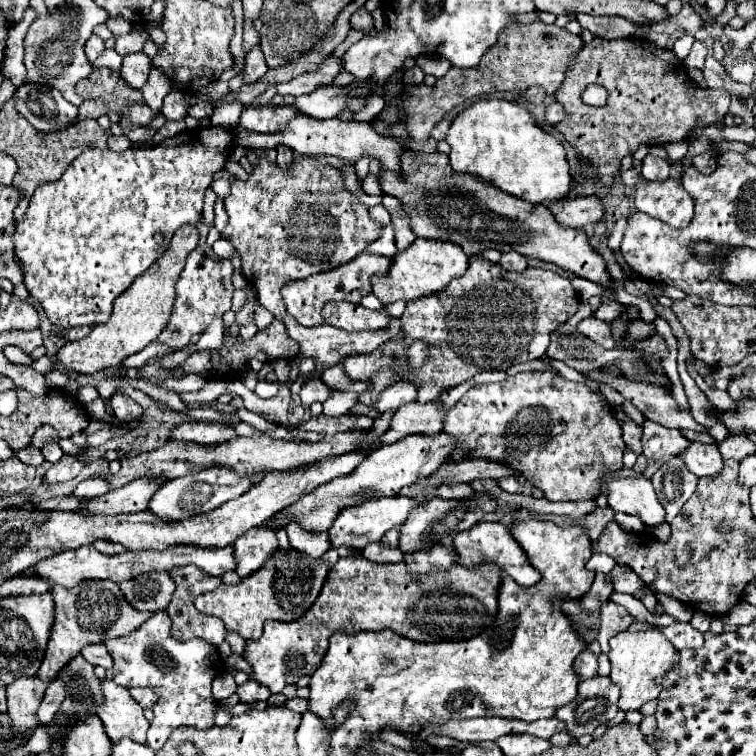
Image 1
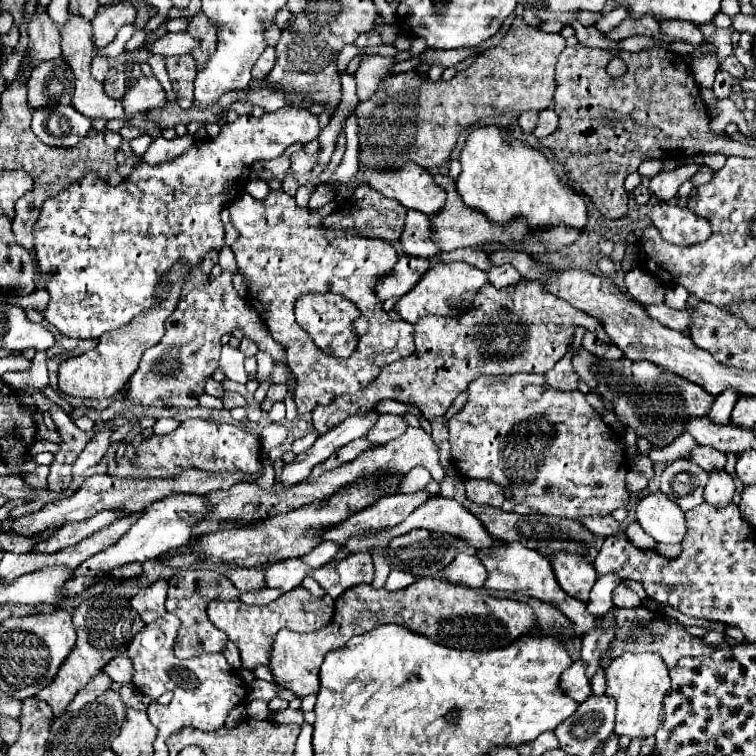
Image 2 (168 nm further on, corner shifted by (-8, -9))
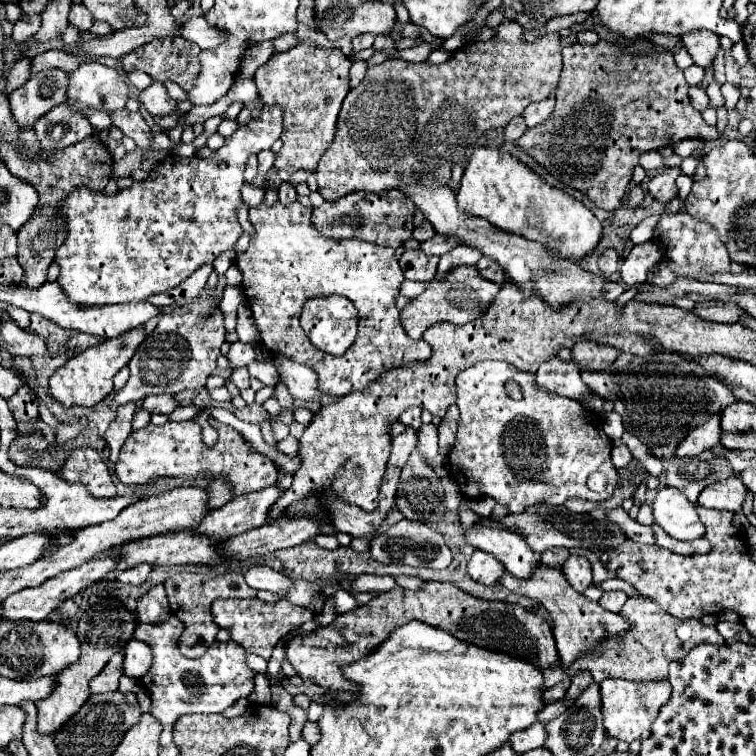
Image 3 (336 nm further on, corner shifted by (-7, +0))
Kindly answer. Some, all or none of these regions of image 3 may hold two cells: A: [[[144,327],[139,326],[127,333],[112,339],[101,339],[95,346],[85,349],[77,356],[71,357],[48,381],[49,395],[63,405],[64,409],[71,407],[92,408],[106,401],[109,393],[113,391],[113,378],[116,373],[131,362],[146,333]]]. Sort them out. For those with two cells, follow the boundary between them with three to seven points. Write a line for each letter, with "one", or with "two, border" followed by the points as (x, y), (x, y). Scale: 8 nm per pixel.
A: one

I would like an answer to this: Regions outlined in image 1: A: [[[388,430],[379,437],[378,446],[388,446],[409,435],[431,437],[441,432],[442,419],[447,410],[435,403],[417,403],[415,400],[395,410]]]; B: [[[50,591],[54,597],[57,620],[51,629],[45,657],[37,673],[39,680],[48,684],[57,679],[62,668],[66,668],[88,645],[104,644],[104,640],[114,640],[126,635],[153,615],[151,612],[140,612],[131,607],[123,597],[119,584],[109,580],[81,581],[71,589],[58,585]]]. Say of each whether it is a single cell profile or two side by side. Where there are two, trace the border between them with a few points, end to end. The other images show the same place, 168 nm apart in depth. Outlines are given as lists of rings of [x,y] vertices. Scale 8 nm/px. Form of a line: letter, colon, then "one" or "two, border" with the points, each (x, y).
A: one
B: one

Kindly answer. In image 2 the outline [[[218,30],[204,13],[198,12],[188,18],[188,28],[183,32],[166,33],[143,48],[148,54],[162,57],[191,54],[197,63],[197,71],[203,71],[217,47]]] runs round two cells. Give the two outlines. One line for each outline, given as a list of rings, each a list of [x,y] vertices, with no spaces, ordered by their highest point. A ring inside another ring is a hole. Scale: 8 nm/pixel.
[[[198,12],[195,16],[188,18],[188,28],[183,33],[197,38],[199,47],[191,52],[197,63],[197,71],[203,71],[206,67],[207,59],[214,54],[218,44],[218,26],[213,24],[204,13]]]
[[[177,32],[166,33],[165,36],[150,42],[150,44],[146,44],[143,48],[148,54],[167,57],[191,54],[197,47],[199,47],[197,38],[187,33]]]

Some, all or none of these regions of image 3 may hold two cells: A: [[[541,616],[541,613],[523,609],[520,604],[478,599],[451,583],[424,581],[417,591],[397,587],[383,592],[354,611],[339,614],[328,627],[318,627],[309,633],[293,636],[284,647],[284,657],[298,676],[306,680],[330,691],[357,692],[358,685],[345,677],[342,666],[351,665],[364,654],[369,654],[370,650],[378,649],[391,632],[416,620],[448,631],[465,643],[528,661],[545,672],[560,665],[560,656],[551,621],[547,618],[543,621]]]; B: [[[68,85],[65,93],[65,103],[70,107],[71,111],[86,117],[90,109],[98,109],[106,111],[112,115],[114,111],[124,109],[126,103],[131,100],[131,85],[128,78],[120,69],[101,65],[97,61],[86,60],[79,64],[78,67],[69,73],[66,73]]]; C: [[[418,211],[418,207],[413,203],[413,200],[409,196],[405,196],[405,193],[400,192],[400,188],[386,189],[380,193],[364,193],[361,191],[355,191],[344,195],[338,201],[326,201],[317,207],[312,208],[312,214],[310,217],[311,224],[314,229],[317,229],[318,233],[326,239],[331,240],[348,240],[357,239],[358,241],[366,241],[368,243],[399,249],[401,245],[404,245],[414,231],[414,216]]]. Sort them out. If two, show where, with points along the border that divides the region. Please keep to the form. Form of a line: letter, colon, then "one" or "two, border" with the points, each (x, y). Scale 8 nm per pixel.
A: one
B: one
C: one

